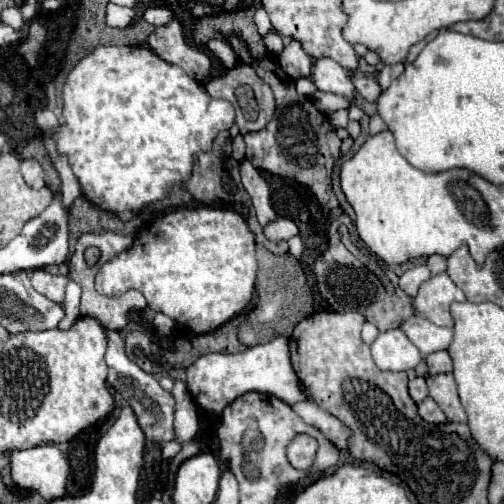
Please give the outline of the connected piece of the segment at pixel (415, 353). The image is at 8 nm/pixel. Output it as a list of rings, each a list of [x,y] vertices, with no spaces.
[[[401,328],[381,332],[379,338],[371,344],[371,354],[373,354],[373,362],[381,370],[391,370],[391,372],[411,370],[421,360],[419,350],[403,334]]]

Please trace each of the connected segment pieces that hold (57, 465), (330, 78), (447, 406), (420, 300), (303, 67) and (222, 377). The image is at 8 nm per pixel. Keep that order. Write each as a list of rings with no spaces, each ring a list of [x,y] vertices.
[[[41,444],[7,454],[11,478],[25,490],[39,492],[45,500],[61,498],[69,476],[69,462],[53,444]]]
[[[331,58],[315,60],[313,82],[323,92],[333,92],[333,94],[345,96],[351,104],[355,102],[357,92],[351,82],[351,74],[345,68],[341,68],[337,62],[333,62]]]
[[[453,374],[431,376],[427,378],[427,386],[429,386],[429,396],[439,404],[439,408],[451,422],[467,422],[467,414],[461,406]]]
[[[445,272],[429,278],[421,286],[421,292],[413,298],[415,310],[421,316],[445,328],[453,328],[453,318],[449,312],[451,302],[465,302],[465,294],[453,284],[453,280]]]
[[[293,40],[289,46],[285,46],[283,54],[279,56],[279,64],[283,68],[283,72],[297,80],[297,78],[307,78],[311,74],[311,58],[303,52],[301,42]]]
[[[279,336],[263,346],[253,346],[247,352],[239,354],[205,354],[197,358],[187,368],[187,388],[193,396],[193,400],[213,416],[221,416],[223,408],[233,402],[235,398],[243,396],[245,392],[265,392],[275,394],[287,404],[295,404],[305,400],[305,392],[301,390],[299,378],[289,362],[289,342],[285,336]]]

